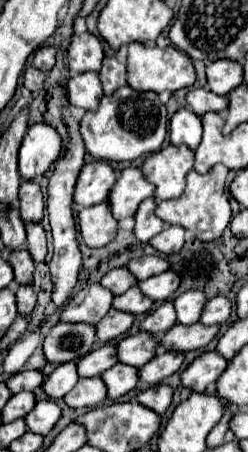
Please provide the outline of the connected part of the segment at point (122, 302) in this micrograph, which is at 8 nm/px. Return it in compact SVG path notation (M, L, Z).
M132 286L132 290L126 290L124 294L116 296L114 302L112 302L112 306L114 306L116 310L124 310L124 312L130 312L130 314L140 316L140 314L148 314L148 312L152 310L154 302L152 302L150 298L146 298L146 296L140 292L138 286Z

